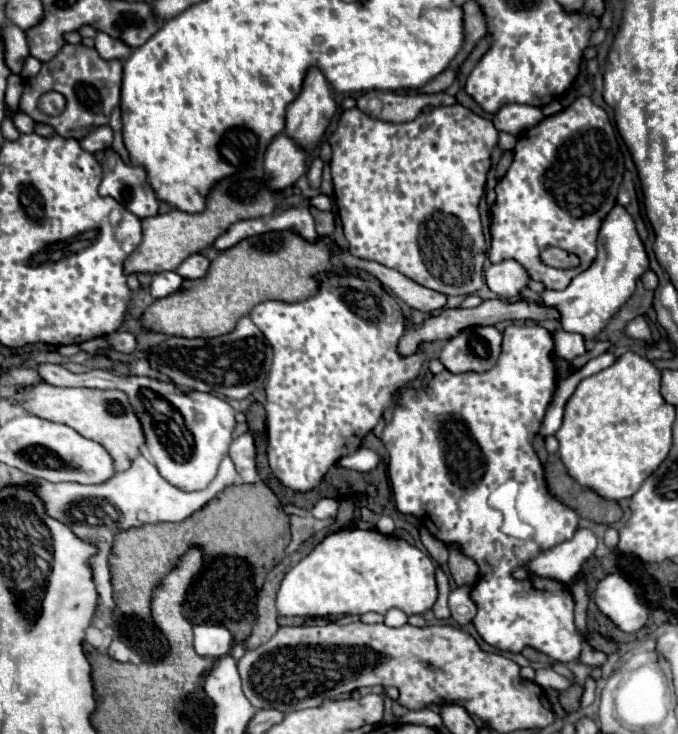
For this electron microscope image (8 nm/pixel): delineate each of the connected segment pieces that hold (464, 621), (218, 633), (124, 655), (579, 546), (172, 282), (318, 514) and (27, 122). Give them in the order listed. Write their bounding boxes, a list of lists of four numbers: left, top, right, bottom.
[[449,584,477,626],[193,624,233,658],[107,640,129,662],[529,530,597,584],[151,272,183,298],[313,498,337,520],[15,112,35,134]]

